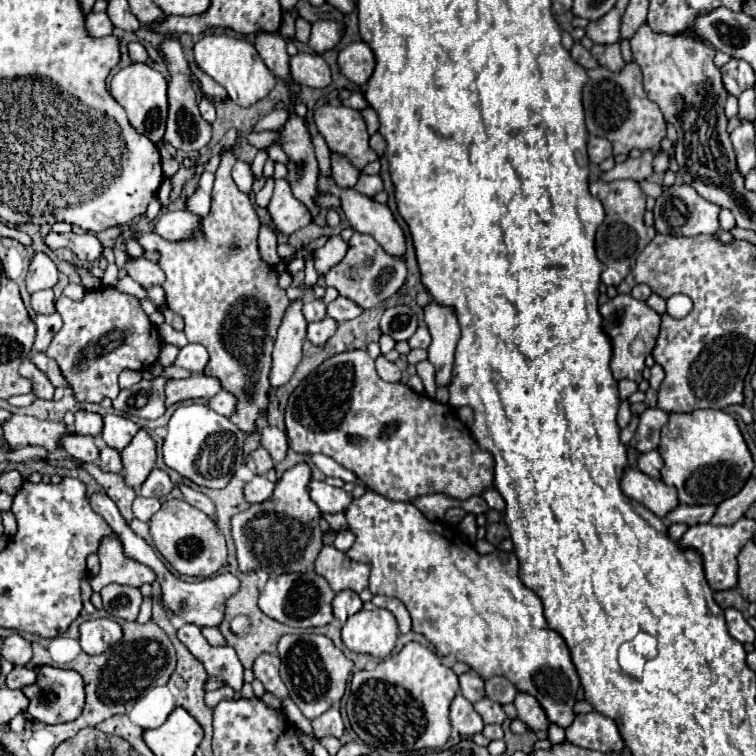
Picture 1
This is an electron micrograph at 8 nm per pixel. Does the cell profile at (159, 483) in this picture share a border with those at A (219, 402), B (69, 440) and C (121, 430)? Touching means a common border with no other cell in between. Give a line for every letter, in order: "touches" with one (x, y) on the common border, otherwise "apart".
A: apart
B: apart
C: apart

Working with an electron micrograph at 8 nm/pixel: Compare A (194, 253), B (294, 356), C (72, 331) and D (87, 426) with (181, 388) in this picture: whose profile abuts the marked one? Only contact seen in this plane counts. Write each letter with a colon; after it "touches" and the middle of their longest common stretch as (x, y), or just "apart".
A: touches (214, 377)
B: apart
C: apart
D: apart

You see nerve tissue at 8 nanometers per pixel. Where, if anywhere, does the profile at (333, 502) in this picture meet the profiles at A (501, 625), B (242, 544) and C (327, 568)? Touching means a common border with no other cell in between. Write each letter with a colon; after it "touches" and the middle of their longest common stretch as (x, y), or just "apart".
A: touches (348, 505)
B: touches (311, 497)
C: apart

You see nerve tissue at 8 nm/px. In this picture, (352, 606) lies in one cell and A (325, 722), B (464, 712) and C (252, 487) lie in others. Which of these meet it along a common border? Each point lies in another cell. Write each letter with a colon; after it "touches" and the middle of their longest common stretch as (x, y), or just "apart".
A: apart
B: apart
C: apart

